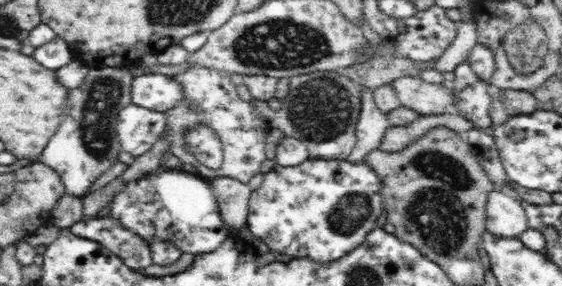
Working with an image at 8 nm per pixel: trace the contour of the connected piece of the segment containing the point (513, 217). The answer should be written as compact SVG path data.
M492 191L485 204L485 228L494 236L519 238L529 228L528 217L518 199L502 191Z

